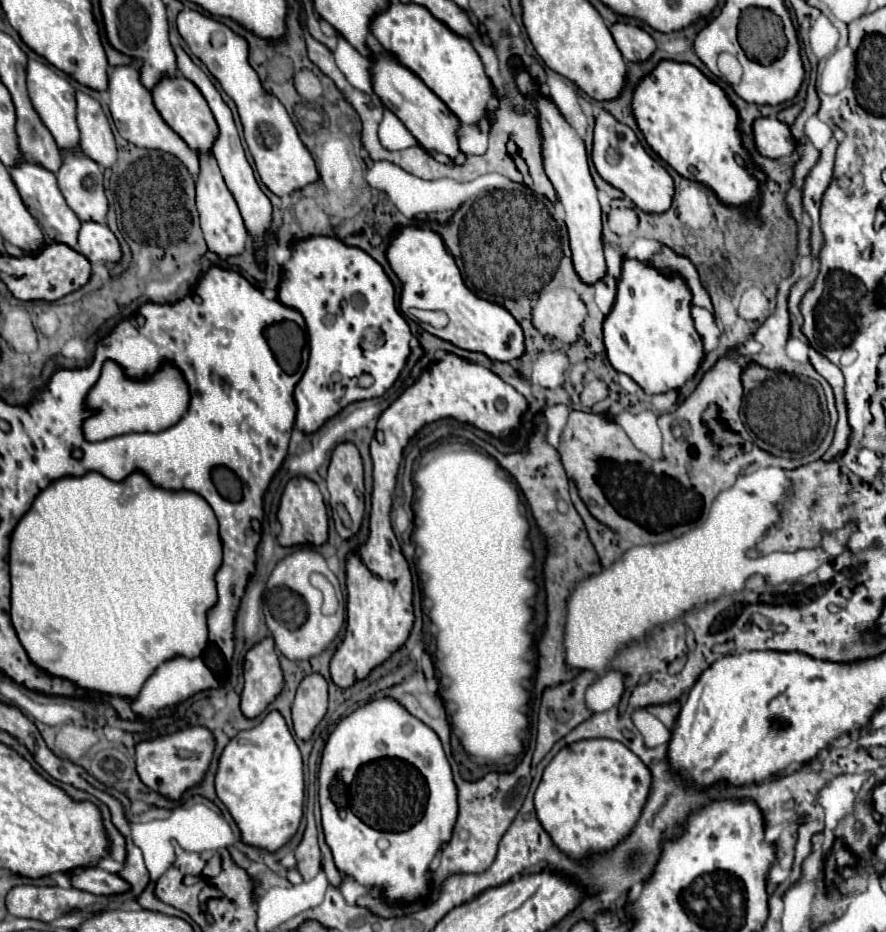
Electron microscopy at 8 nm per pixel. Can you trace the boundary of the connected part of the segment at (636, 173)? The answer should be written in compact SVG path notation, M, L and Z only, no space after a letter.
M599 110L595 116L595 128L593 128L593 150L591 158L595 164L595 170L601 174L605 182L621 190L629 200L635 202L645 212L657 212L669 208L673 198L673 180L667 174L667 170L657 164L641 146L633 130L621 122L617 122L607 110Z

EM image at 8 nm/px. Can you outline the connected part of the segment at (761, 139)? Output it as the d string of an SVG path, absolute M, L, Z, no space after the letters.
M757 118L753 122L755 150L767 158L791 156L795 152L795 142L789 126L777 118Z

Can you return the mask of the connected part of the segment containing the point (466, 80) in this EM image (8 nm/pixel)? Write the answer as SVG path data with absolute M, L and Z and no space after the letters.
M391 2L385 12L371 20L371 32L387 52L425 82L461 122L477 126L481 112L489 112L487 106L493 98L493 90L479 54L467 38L457 36L425 6Z

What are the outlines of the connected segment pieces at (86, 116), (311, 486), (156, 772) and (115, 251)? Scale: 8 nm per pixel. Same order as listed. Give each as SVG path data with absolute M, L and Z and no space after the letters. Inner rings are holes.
M77 92L77 124L81 132L83 152L99 162L103 168L111 168L117 162L117 148L111 124L101 104L83 92Z
M291 478L281 494L277 520L281 524L281 532L277 536L281 546L295 546L295 544L313 544L319 546L327 540L327 510L319 486L309 478Z
M185 726L183 730L177 730L173 734L139 742L135 746L137 774L139 774L141 782L145 786L149 786L151 790L155 790L171 800L177 800L187 788L191 788L193 784L203 780L203 776L209 768L211 756L213 756L213 748L215 748L215 738L213 738L211 730L207 730L205 726ZM179 750L189 750L191 756L179 758L177 756Z
M83 222L79 230L77 250L89 262L105 262L111 266L121 258L121 248L115 234L99 222Z

